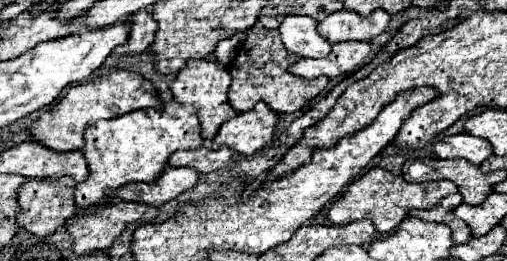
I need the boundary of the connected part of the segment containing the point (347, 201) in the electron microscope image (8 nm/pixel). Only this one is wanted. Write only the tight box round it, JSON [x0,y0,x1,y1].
[328,169,458,233]

